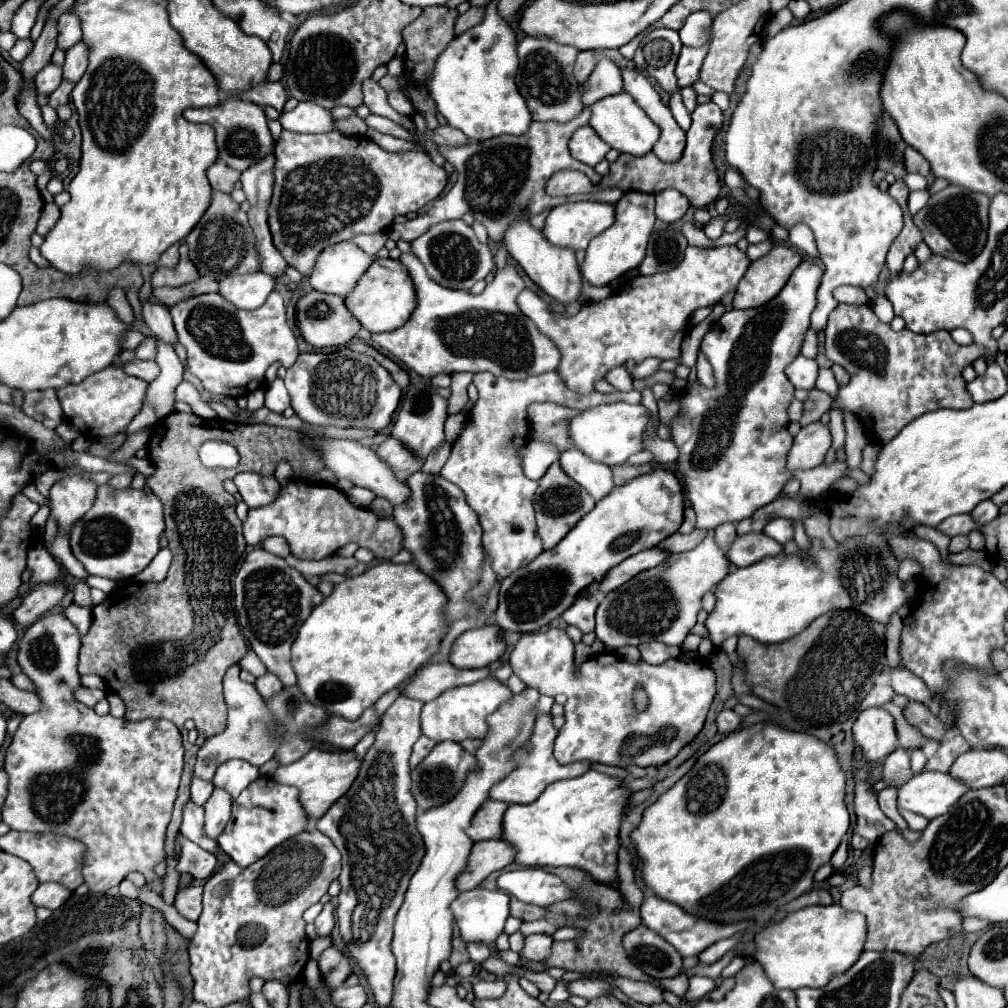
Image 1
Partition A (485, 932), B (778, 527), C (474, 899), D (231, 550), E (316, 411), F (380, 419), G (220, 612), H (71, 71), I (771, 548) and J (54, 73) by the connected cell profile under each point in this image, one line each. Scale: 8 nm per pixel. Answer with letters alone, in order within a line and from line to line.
A C
B
D G
E F
H
I
J

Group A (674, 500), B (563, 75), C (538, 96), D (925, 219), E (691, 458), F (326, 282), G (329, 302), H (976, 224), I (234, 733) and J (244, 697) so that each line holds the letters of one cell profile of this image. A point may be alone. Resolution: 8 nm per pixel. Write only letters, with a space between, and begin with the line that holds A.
A
B C
D H
E
F
G
I J

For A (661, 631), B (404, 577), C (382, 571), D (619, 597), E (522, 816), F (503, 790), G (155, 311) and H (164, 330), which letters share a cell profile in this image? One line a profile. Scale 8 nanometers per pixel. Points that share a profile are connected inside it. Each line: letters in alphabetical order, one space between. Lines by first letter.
A D
B C
E
F
G H

